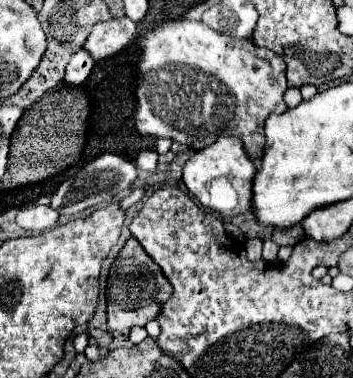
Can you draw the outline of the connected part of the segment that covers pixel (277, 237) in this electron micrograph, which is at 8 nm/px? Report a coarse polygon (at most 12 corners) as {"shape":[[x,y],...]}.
{"shape":[[301,225],[295,229],[275,229],[273,241],[277,245],[295,245],[305,239]]}

